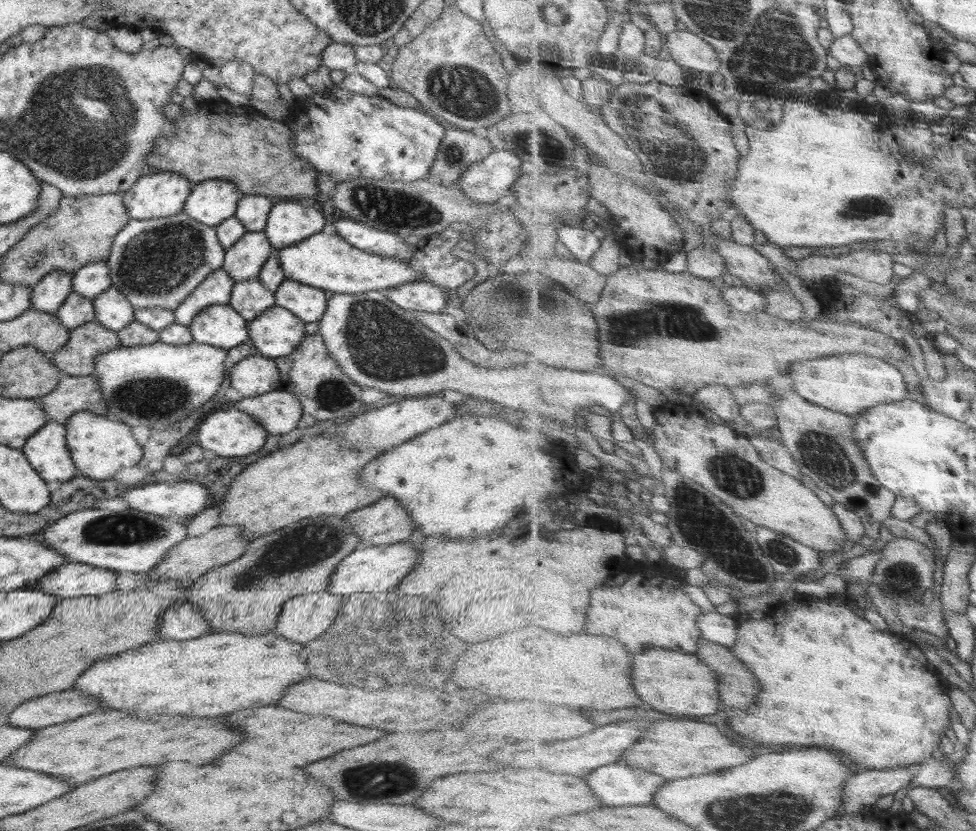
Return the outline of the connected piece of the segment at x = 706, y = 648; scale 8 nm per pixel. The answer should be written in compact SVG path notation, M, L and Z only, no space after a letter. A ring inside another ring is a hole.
M705 638L698 643L695 654L720 673L724 704L750 708L758 702L758 696L764 690L762 681L729 646Z

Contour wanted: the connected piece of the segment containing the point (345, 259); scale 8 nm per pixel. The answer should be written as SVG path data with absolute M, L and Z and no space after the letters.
M325 224L316 234L300 242L275 249L278 252L278 263L286 279L300 284L320 288L329 294L340 293L355 295L366 291L385 291L418 281L424 274L416 272L412 264L402 263L390 256L378 256L360 250L348 244L338 233L334 224Z

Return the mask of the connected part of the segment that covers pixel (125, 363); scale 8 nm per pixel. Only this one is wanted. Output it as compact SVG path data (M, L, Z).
M160 340L147 345L140 345L135 347L118 347L114 350L104 352L96 357L96 368L95 368L95 376L98 376L98 380L100 380L100 394L104 396L104 402L108 404L108 413L104 414L110 420L115 420L118 422L122 422L122 424L126 424L128 428L136 428L136 426L148 426L151 430L164 430L168 428L168 426L172 426L172 424L177 424L178 422L184 420L184 418L188 418L194 410L198 410L204 402L208 402L218 390L220 390L220 386L224 377L224 370L226 370L226 360L228 359L228 349L218 348L210 346L209 344L200 344L194 340L190 341L190 343L185 345L173 345L166 344Z

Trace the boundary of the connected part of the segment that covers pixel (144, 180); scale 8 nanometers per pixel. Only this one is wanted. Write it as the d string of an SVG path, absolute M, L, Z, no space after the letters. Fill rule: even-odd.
M148 170L122 194L122 200L132 219L166 218L184 210L191 185L177 172Z

